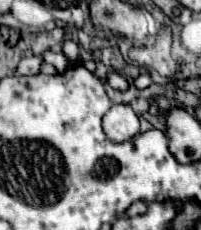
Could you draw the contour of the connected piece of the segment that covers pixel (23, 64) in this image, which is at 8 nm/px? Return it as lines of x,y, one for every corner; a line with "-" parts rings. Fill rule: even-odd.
28,56
22,58
18,64
18,74
38,74
42,66
42,58
40,56

